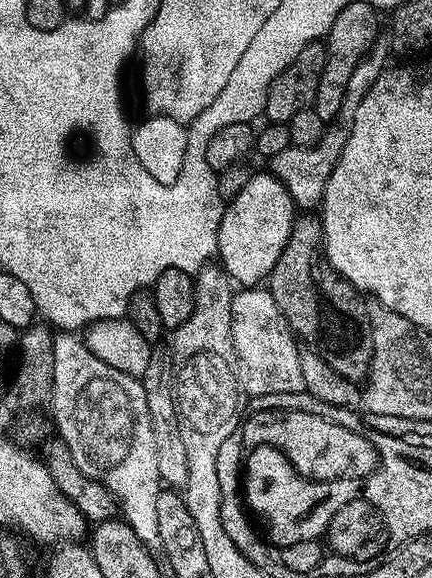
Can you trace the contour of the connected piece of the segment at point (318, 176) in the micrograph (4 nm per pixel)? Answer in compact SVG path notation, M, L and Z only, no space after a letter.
M383 39L376 40L371 47L371 52L357 65L353 75L349 75L349 83L345 91L345 99L341 103L341 111L335 116L334 122L326 126L319 144L306 147L292 145L290 149L281 151L281 155L270 158L270 172L274 173L275 178L286 187L300 210L314 210L311 208L314 205L316 208L323 200L325 187L329 183L329 175L333 175L333 167L337 167L337 159L341 159L341 151L345 151L345 143L353 131L353 119L357 115L357 107L361 107L361 99L365 99L369 87L373 87L375 80L385 71L386 65L383 64L387 61L388 42L384 41Z

